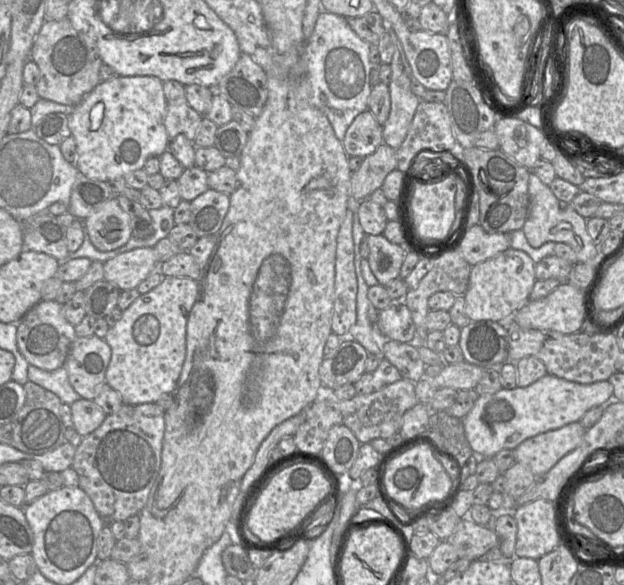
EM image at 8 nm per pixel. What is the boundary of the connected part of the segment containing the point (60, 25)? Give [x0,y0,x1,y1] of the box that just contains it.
[30,17,103,106]

